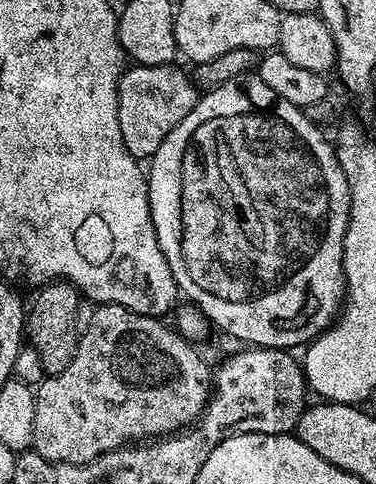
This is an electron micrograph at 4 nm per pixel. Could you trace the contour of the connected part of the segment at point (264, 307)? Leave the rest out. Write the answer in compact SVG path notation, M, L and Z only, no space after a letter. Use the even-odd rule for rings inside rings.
M249 72L247 74L239 74L234 80L230 80L226 84L216 86L213 90L201 93L199 95L196 107L190 112L190 116L186 116L186 120L182 120L182 124L178 124L178 128L174 128L174 132L170 132L170 136L166 136L166 140L162 140L162 144L156 149L155 154L150 159L150 169L147 171L148 180L148 203L152 209L152 223L156 229L156 239L162 248L162 252L168 261L168 267L172 273L172 278L176 282L177 291L181 295L184 294L189 303L200 310L208 317L209 323L213 327L216 326L222 330L230 339L235 339L237 343L247 344L249 347L254 346L274 346L277 348L289 348L292 346L303 347L305 344L316 338L323 330L327 330L333 322L336 321L341 305L344 300L344 237L346 236L346 228L348 227L348 181L342 172L342 168L336 159L336 151L333 143L328 143L324 139L323 129L316 125L308 118L307 113L301 107L290 104L290 100L282 100L282 96L278 96L278 92L272 91L269 86L262 84L259 73Z

